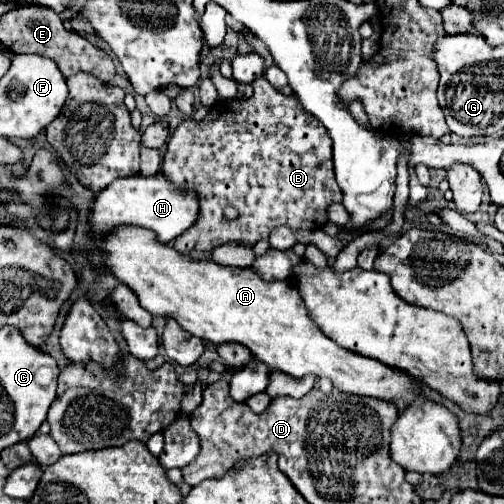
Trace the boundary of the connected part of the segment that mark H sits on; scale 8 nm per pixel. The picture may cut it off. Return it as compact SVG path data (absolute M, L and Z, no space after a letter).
M159 169L151 177L131 175L115 179L109 187L105 187L95 199L95 211L89 217L91 237L103 239L113 225L139 225L151 229L159 235L161 243L169 243L187 231L199 217L199 197L195 189L175 187L165 173Z

